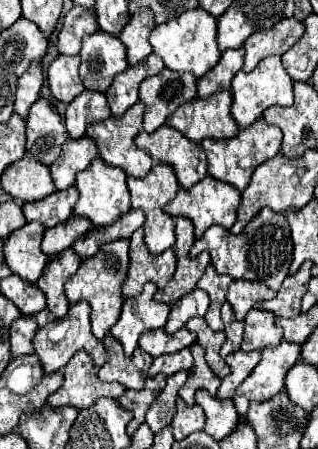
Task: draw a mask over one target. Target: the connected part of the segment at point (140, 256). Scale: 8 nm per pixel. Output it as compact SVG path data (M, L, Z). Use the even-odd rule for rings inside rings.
M137 228L131 236L131 264L129 274L123 282L123 296L137 296L143 290L145 282L153 282L157 288L163 288L175 272L175 252L173 248L163 254L151 254L143 240L143 228Z

